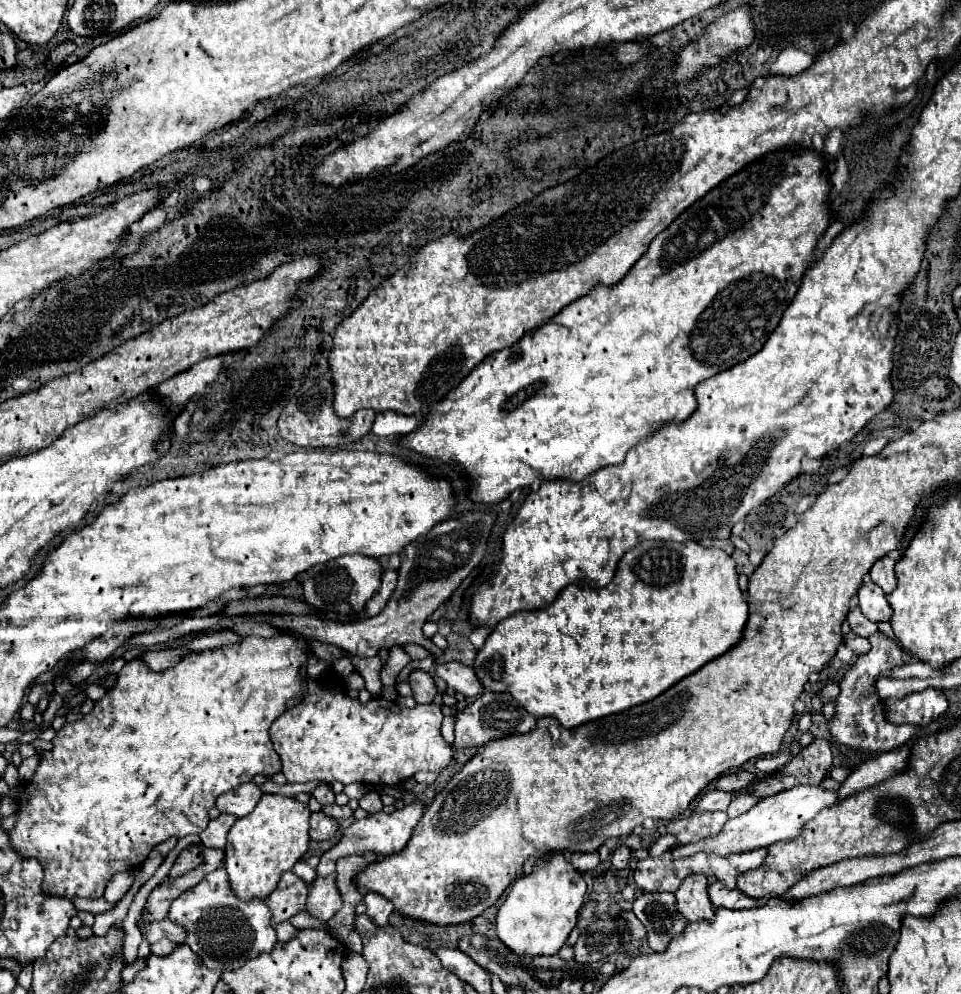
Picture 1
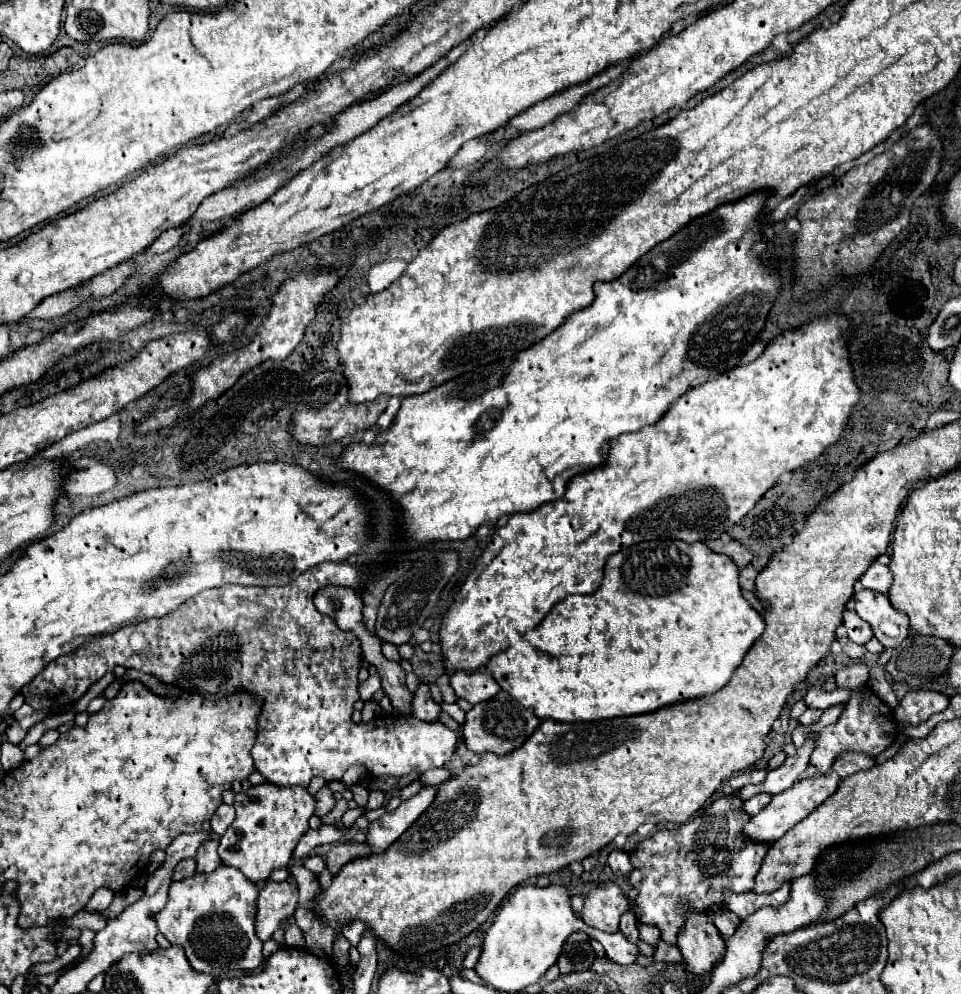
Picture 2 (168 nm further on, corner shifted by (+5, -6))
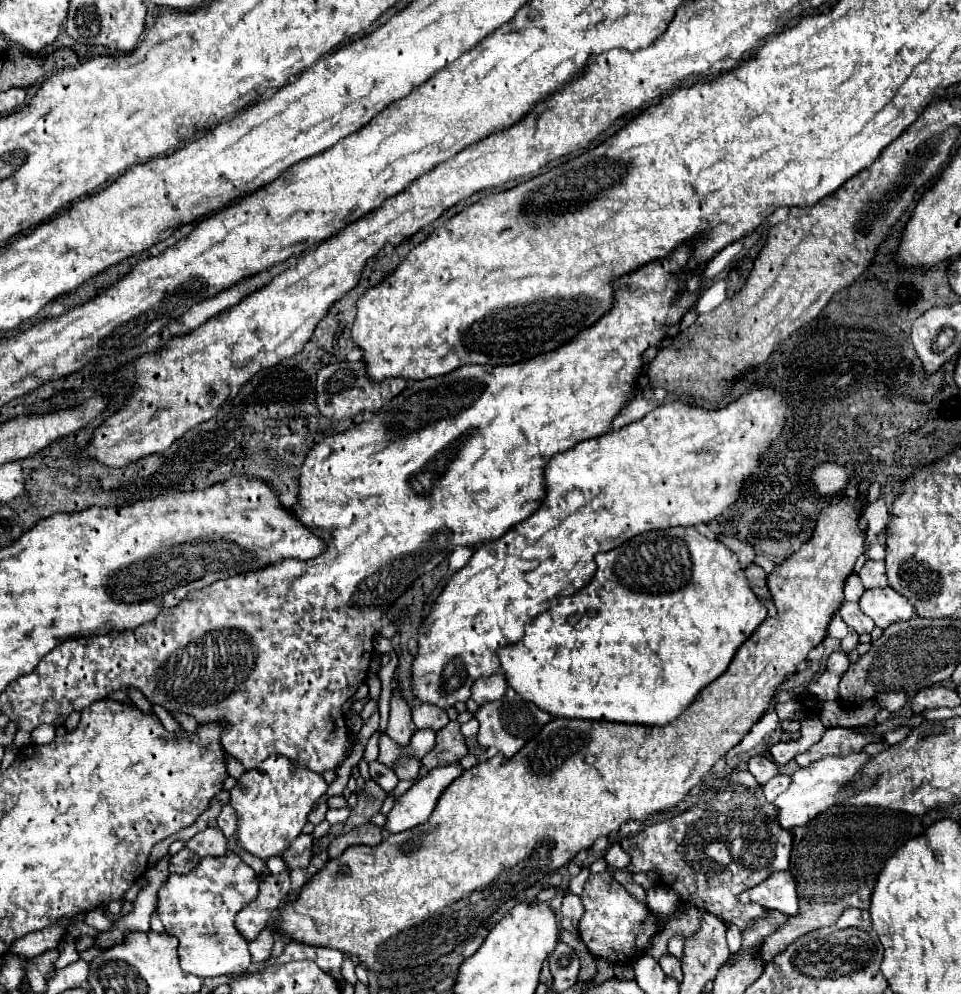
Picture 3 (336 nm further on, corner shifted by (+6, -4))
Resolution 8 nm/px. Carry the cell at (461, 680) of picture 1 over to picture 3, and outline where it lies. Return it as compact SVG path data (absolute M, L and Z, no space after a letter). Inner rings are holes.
M494 673L490 677L480 677L472 685L472 699L478 705L484 705L488 701L496 701L498 697L502 697L502 693L506 693L506 689L508 689L508 683L502 673Z

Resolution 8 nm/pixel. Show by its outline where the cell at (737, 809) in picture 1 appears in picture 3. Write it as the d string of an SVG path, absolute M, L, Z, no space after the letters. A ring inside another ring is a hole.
M776 775L774 779L770 779L770 781L762 787L766 801L774 801L774 797L780 795L782 791L786 791L788 785L790 785L790 777L788 777L788 775Z

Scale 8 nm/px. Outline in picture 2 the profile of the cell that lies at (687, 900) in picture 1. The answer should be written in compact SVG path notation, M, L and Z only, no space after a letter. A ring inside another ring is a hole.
M707 913L687 917L677 945L683 953L683 963L687 965L689 975L695 977L709 977L715 965L725 957L725 941Z

